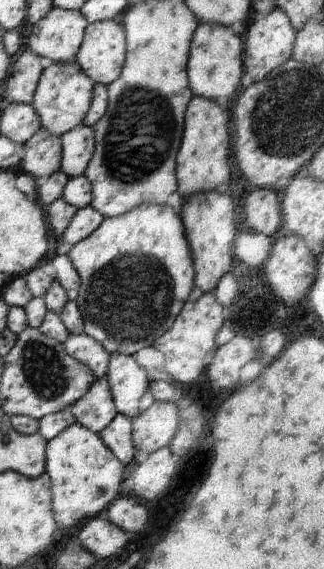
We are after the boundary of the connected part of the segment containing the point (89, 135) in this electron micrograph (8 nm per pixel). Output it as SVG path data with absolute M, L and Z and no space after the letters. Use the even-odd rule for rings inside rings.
M84 123L61 136L64 145L62 169L70 178L86 173L96 150L94 126Z

